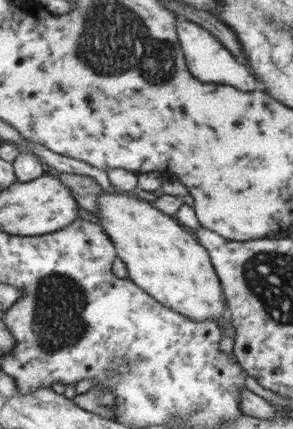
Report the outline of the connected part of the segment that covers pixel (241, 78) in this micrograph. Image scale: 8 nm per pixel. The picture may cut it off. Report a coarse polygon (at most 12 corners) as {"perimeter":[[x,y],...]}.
{"perimeter":[[178,18],[185,65],[200,82],[260,89],[211,33]]}

